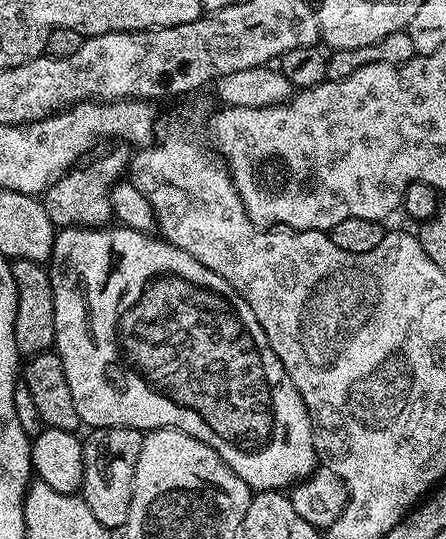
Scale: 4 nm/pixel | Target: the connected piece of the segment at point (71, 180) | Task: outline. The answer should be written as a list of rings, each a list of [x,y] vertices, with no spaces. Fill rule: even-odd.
[[[125,145],[110,147],[113,147],[110,151],[105,151],[102,155],[94,154],[85,161],[90,163],[82,162],[60,175],[40,196],[41,204],[45,207],[47,217],[53,222],[54,228],[103,227],[114,218],[110,188],[126,174],[131,151]]]

